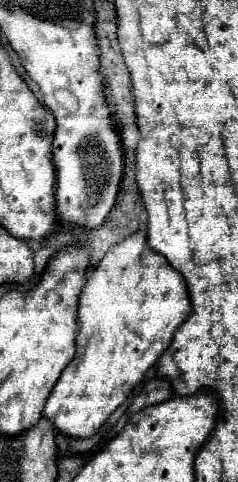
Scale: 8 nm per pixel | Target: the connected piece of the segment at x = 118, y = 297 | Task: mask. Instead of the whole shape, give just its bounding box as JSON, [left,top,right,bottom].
[42,231,192,439]

